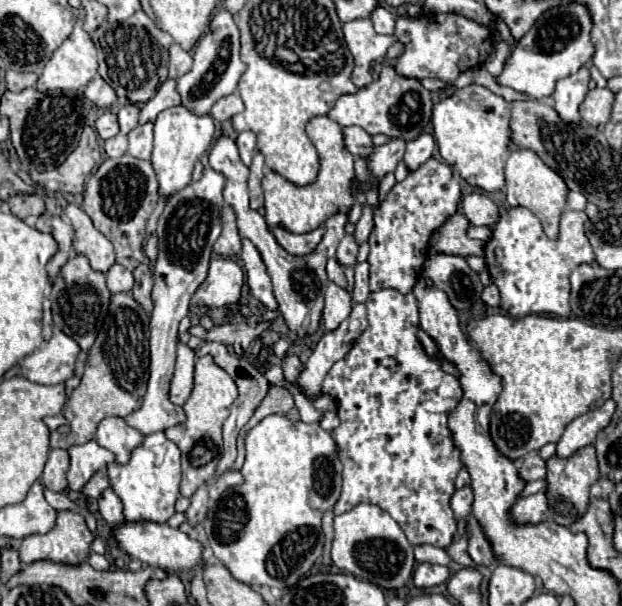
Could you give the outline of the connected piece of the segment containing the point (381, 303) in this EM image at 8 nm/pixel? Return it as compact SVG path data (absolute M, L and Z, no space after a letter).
M396 289L370 293L366 301L368 327L356 339L344 359L332 367L324 379L322 391L338 403L338 453L344 465L342 493L334 505L334 513L346 513L358 503L374 503L388 511L412 545L434 545L446 549L456 535L456 519L450 499L456 491L454 479L462 469L460 449L454 445L448 429L448 415L462 397L462 387L454 375L442 371L436 357L428 357L418 341L418 307L412 293L402 295Z

